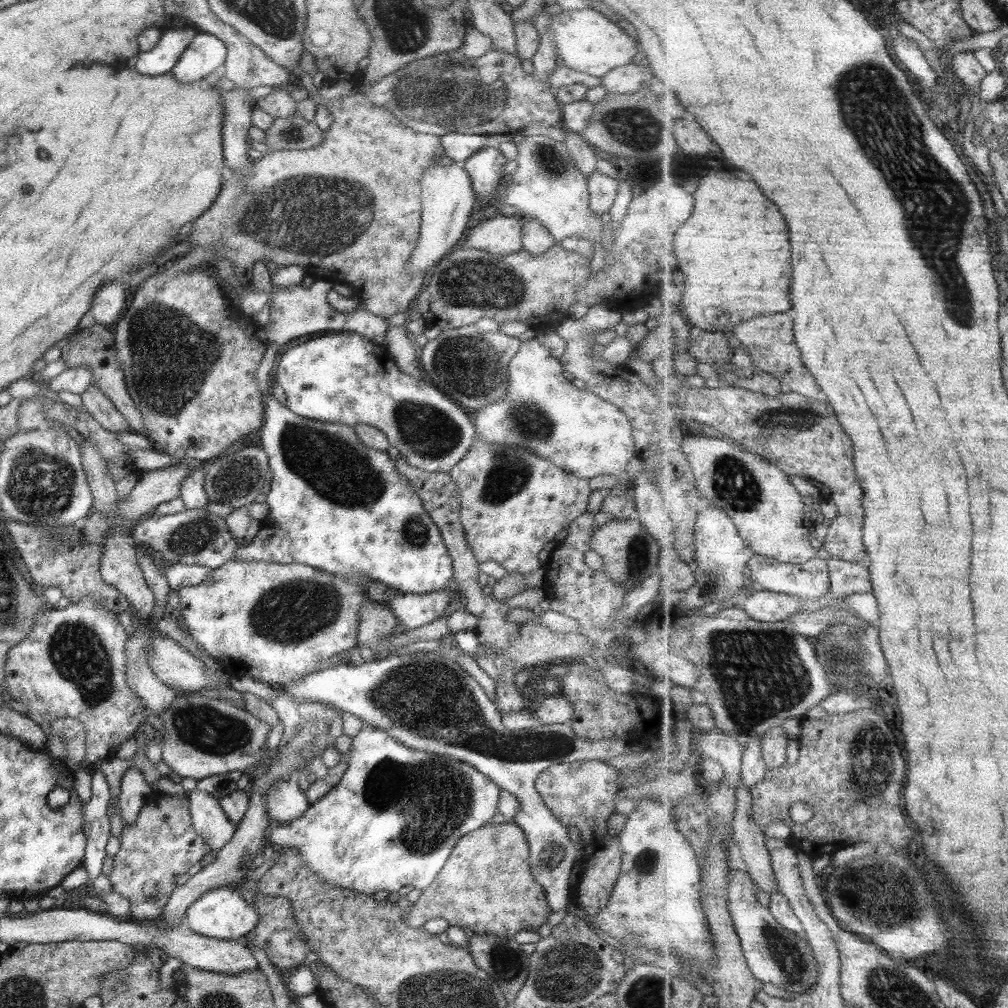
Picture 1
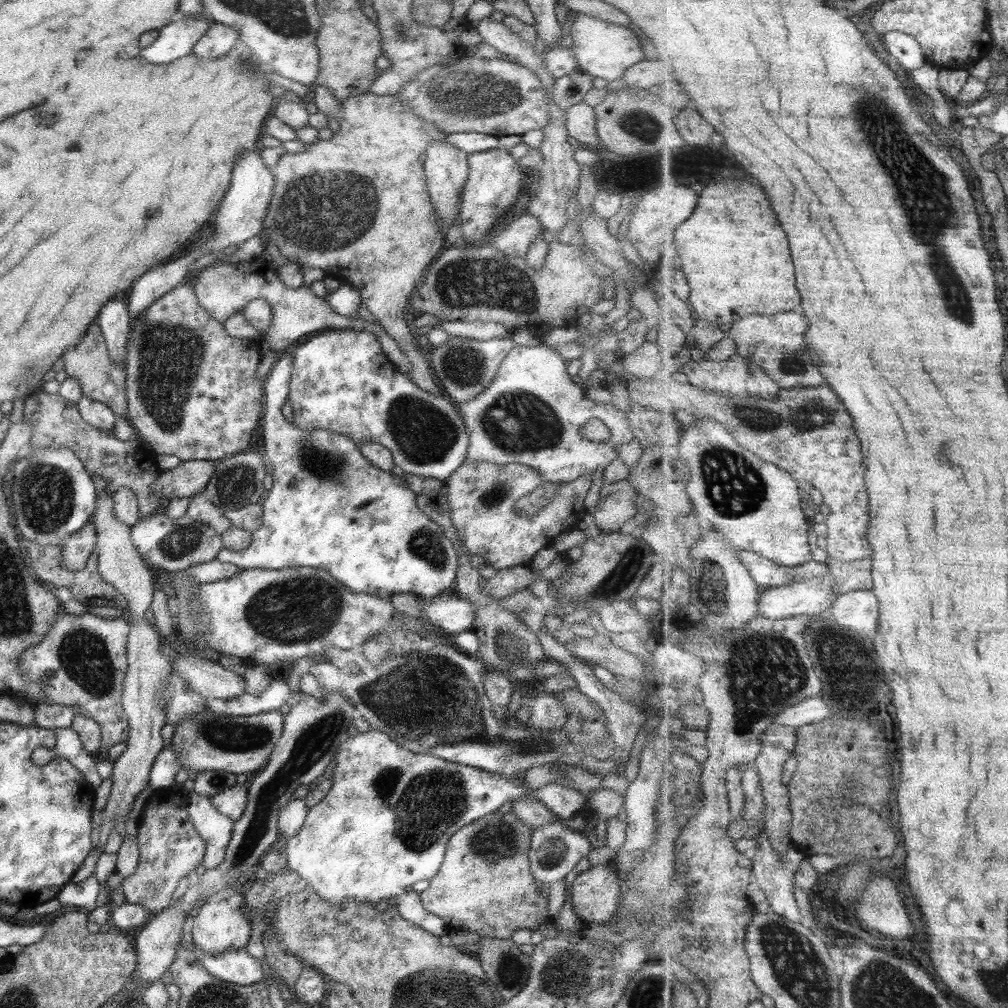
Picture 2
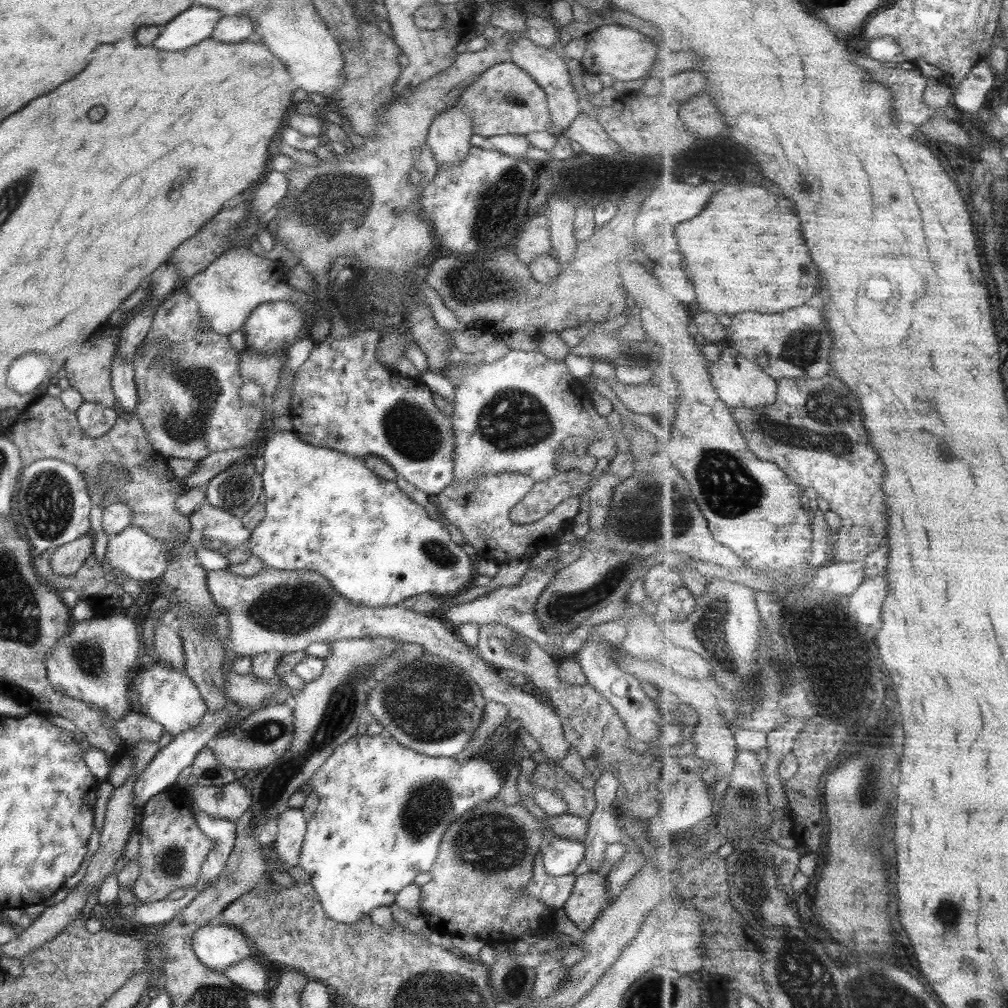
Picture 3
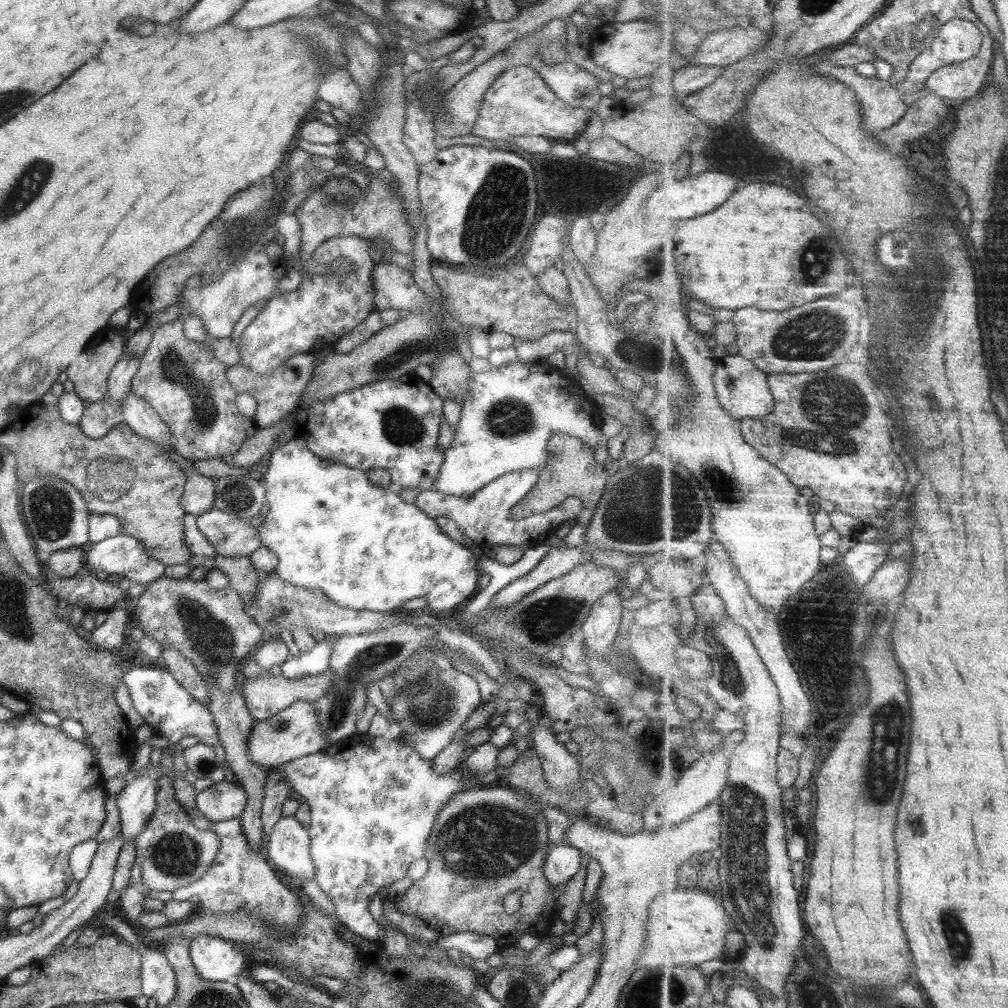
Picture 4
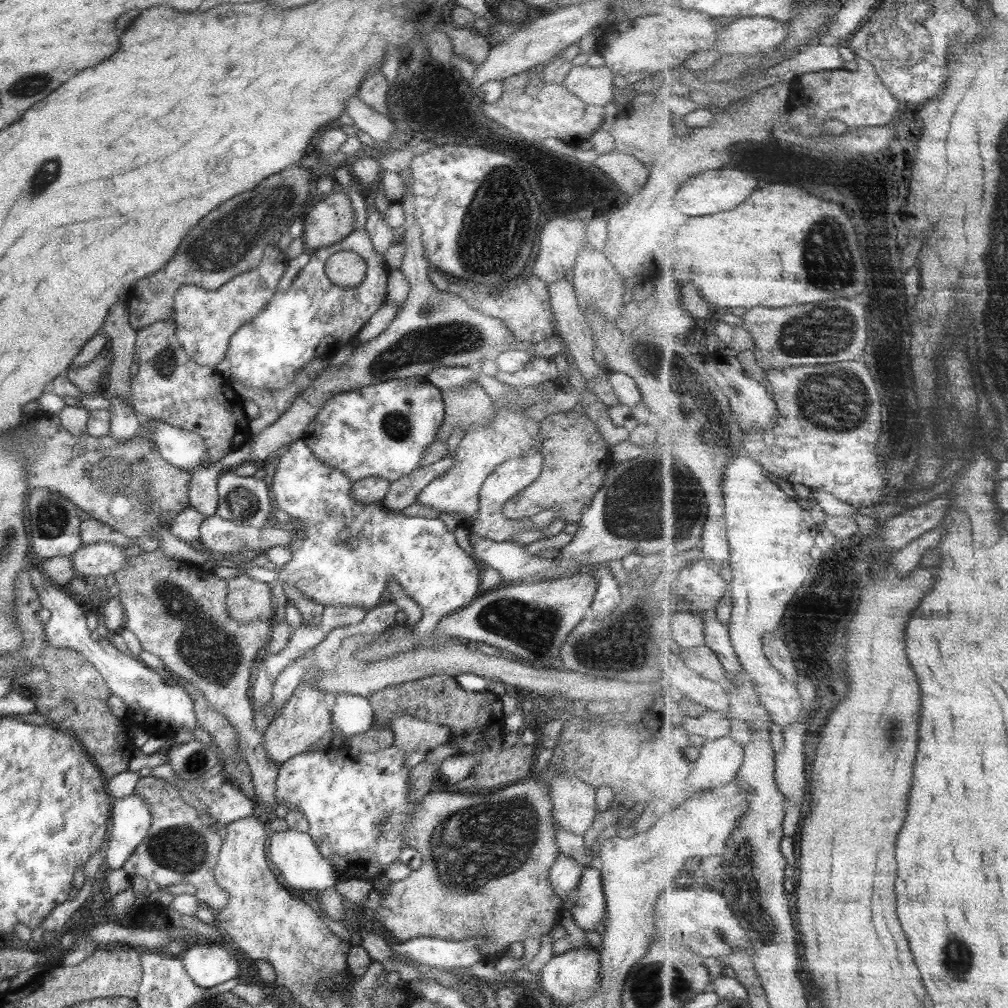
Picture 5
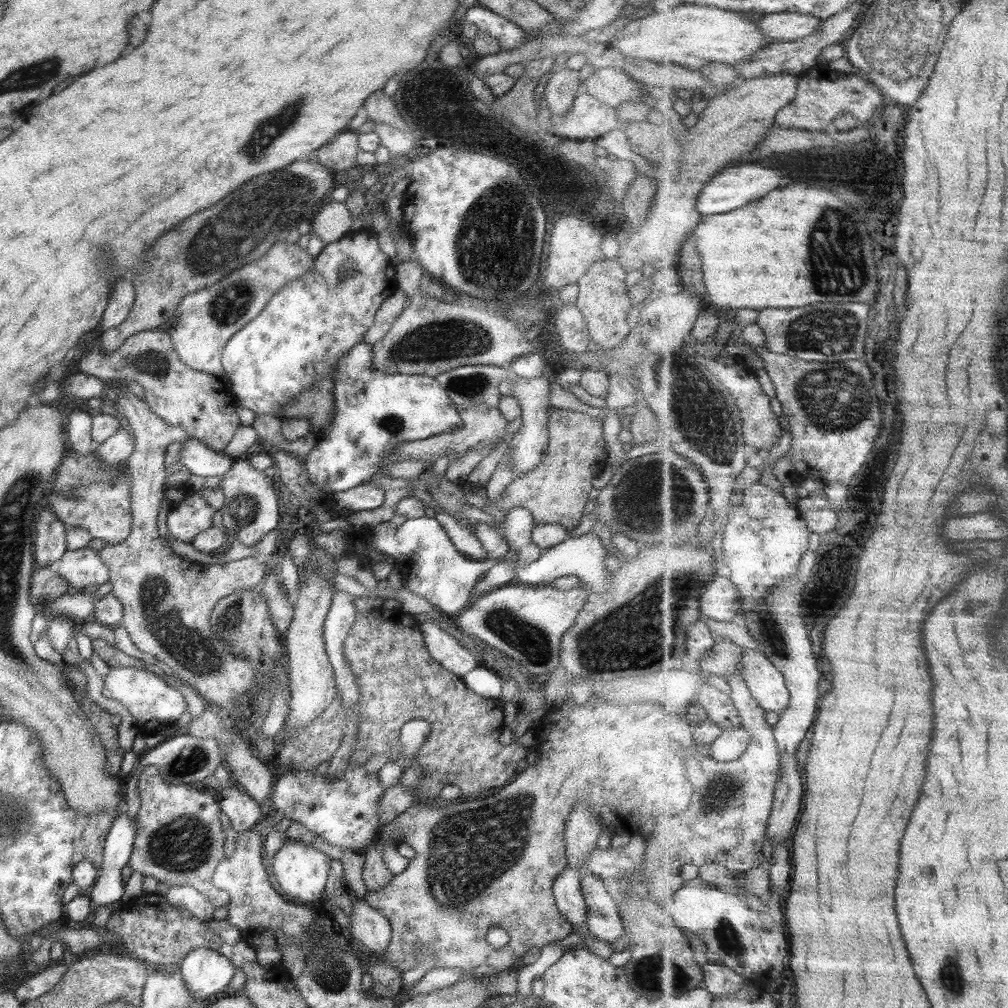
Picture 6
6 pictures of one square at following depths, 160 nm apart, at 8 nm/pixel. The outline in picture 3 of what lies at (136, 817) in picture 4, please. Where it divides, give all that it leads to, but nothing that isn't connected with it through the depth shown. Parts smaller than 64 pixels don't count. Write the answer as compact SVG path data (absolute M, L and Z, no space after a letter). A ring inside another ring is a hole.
M231 703L227 705L225 709L217 711L217 713L205 712L197 727L181 732L173 737L169 744L163 746L161 750L158 750L155 756L151 758L151 762L147 764L147 768L143 768L143 772L134 780L132 788L133 806L136 808L142 807L147 800L155 796L155 794L159 794L166 786L175 784L175 778L177 778L178 774L184 768L191 765L193 758L197 756L199 750L201 750L203 746L207 746L215 734L229 727L234 720L238 719L243 714L244 712L241 708Z

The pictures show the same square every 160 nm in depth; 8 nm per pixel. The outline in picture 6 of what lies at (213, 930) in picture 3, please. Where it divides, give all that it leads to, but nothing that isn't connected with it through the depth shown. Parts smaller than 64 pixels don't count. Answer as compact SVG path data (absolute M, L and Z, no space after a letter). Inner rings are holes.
M197 947L183 957L178 970L190 998L205 1000L228 987L235 968L217 951Z

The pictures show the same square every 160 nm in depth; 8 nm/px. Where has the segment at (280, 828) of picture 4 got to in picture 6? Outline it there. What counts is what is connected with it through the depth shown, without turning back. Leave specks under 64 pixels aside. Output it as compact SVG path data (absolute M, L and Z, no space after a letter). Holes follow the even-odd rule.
M286 841L273 855L271 862L271 874L275 878L275 884L279 888L279 894L290 902L305 905L321 896L327 872L329 872L330 859L319 850L315 850L309 843Z

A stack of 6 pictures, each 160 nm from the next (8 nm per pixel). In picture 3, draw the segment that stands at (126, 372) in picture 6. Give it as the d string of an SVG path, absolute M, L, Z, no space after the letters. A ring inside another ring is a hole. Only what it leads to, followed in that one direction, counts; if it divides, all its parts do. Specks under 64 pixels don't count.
M182 288L175 289L155 306L149 330L130 361L137 395L133 416L143 425L149 444L165 458L197 462L214 452L247 447L263 418L259 406L241 404L239 400L238 390L243 382L239 376L240 352L229 345L228 335L201 331L197 327L200 317L196 302Z

